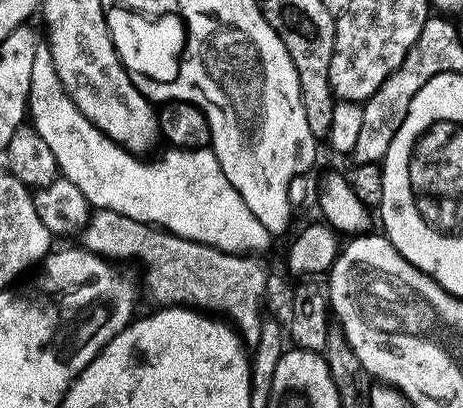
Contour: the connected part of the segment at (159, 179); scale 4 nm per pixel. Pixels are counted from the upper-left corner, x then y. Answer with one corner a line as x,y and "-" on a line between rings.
45,44
36,45
33,56
29,118
33,123
33,129
53,151
56,167
62,177
81,188
90,207
115,211
119,215
129,216
132,222
153,225
179,238
205,243
207,246
231,254
244,256
262,254
261,252
273,242
272,234
253,216
248,205
241,200
240,194
229,184
229,180
225,179
225,174
213,150
208,147
173,150
166,156
165,163
145,164
141,162
143,160
138,155
132,154
118,142
101,134
64,92
60,78
56,76
56,70
53,68
51,49

